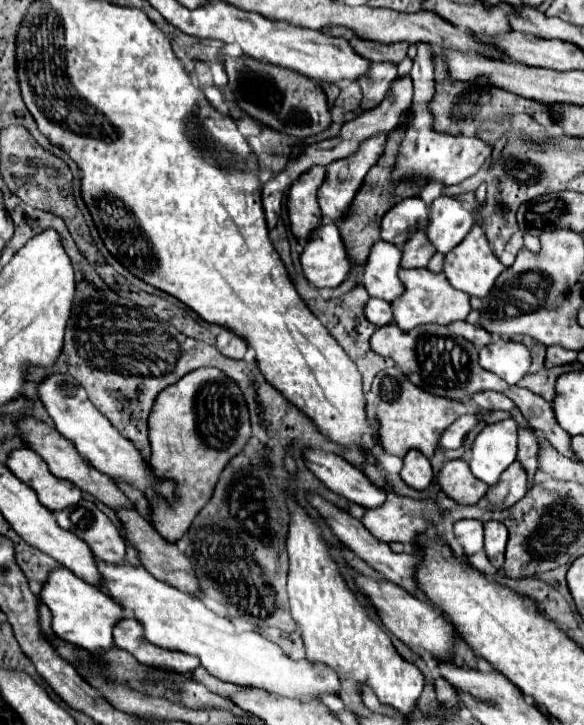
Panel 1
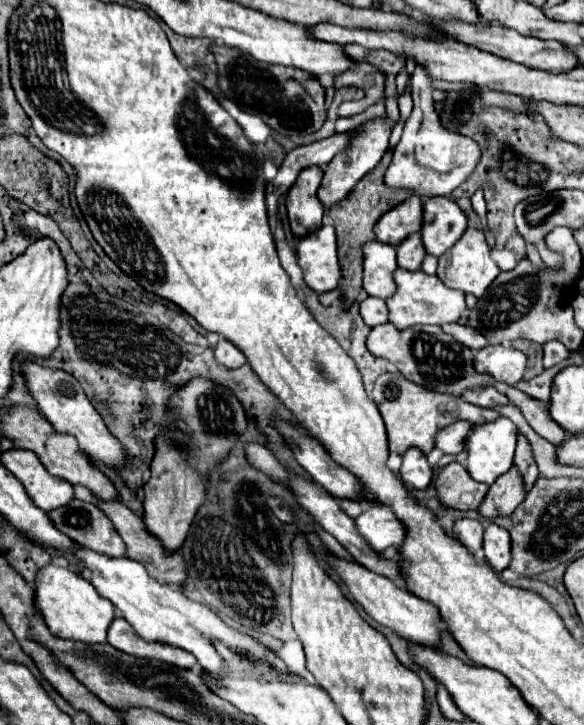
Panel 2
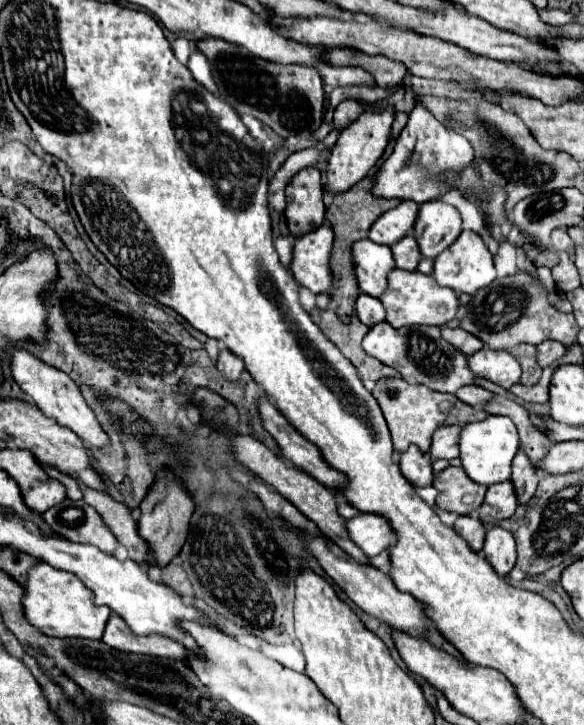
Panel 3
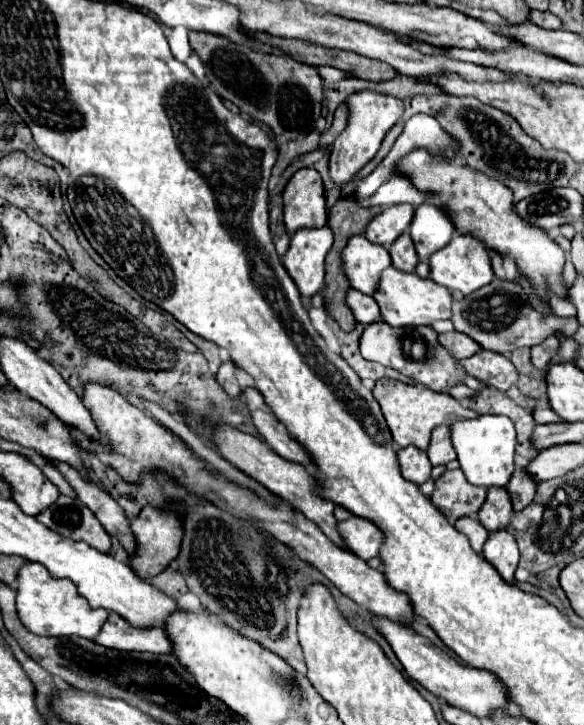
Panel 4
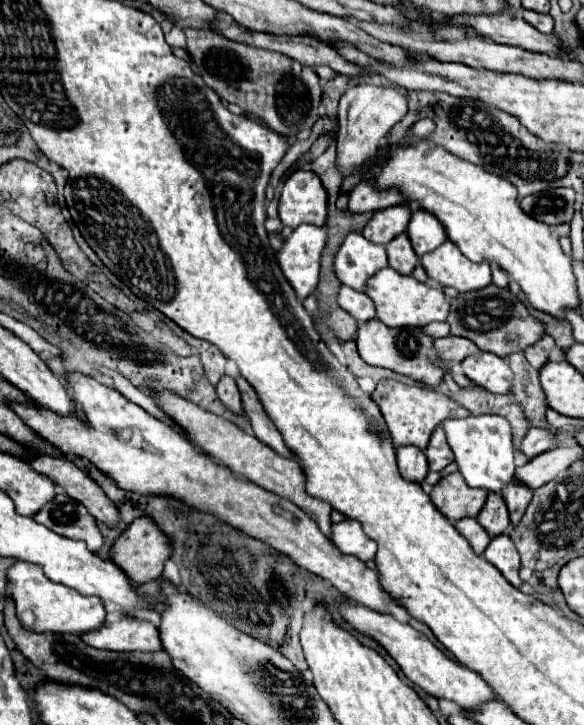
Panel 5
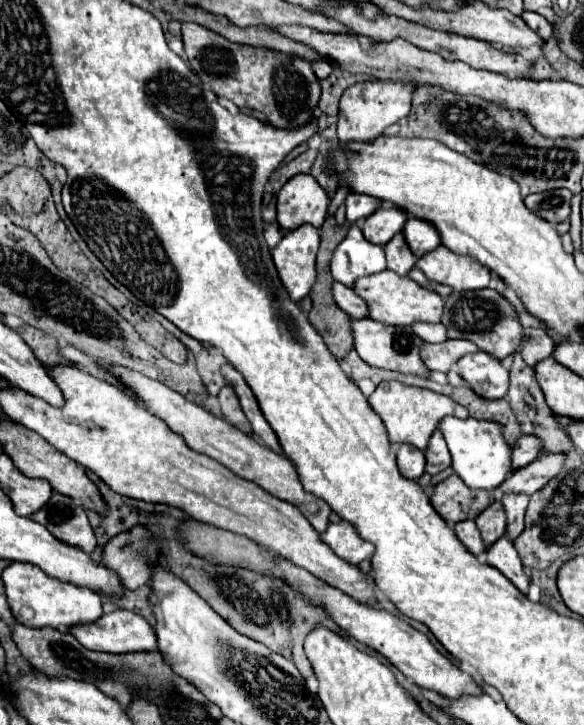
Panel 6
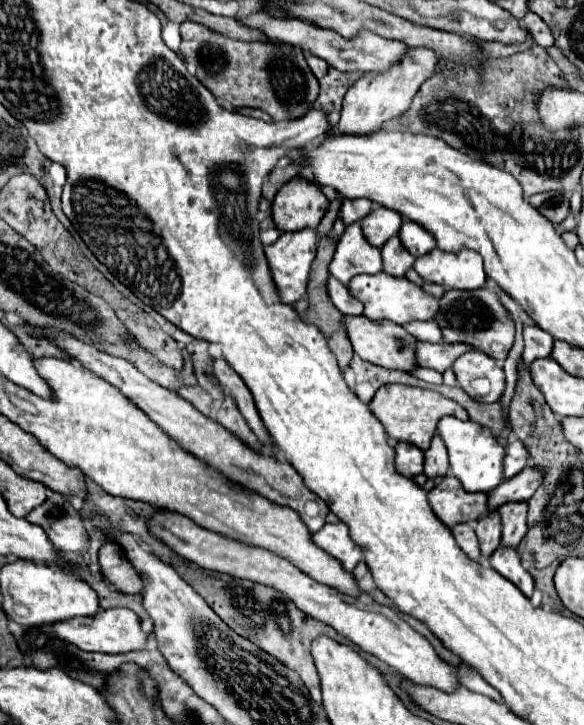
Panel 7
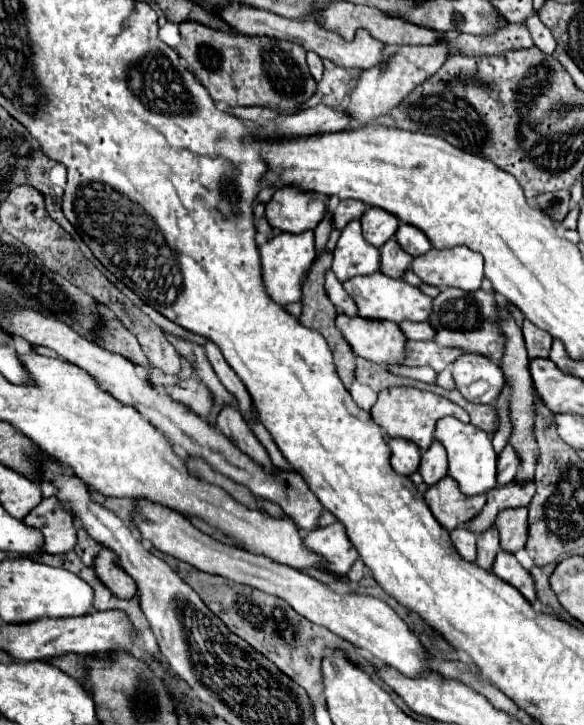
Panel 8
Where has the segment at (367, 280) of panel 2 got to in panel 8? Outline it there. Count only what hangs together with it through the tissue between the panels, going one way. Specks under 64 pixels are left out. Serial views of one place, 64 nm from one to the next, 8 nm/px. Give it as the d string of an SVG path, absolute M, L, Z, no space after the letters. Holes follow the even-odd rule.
M352 220L334 248L332 272L340 282L358 274L374 274L380 268L380 252L368 244L360 230L360 220Z

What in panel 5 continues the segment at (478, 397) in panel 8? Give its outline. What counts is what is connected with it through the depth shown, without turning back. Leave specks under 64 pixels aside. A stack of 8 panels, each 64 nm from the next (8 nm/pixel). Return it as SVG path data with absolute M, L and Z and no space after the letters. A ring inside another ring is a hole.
M478 352L476 356L468 356L462 360L462 370L474 384L484 386L494 394L506 394L514 380L506 360L492 352Z

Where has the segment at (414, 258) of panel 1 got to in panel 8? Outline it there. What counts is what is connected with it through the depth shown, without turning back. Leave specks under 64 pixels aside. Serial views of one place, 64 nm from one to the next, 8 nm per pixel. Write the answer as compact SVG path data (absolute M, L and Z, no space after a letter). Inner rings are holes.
M390 238L382 248L380 248L380 272L384 272L390 278L402 278L404 272L412 264L412 256L400 248L400 244Z

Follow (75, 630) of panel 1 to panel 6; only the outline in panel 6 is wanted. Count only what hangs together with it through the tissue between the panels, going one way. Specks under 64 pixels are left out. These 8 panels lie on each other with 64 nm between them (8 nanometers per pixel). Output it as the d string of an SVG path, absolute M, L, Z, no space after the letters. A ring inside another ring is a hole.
M12 562L4 572L2 580L6 586L6 596L10 610L14 618L28 626L28 628L58 628L66 630L78 624L92 624L96 622L104 612L102 612L102 598L96 592L86 592L84 588L76 588L70 584L64 584L60 580L52 580L50 576L44 576L40 568L32 564L16 564ZM24 610L32 612L32 618L24 614Z

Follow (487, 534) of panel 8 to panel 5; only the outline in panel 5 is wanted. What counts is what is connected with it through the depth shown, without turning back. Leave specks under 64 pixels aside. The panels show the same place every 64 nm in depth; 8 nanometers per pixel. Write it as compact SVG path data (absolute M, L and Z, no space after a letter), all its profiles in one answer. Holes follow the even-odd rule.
M490 492L486 504L480 510L480 514L478 514L476 520L480 522L480 526L490 536L504 534L510 528L510 512L508 512L508 508L504 504L504 498L498 492Z

